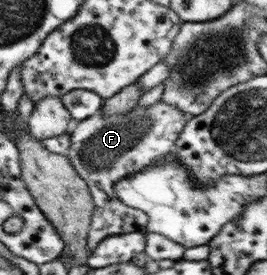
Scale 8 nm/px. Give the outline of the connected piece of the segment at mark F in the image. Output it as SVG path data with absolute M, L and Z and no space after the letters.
M159 100L152 106L138 104L124 114L105 114L99 111L79 121L78 126L71 132L71 148L67 157L87 181L95 203L91 230L87 237L90 254L100 241L108 236L146 229L149 216L125 205L116 197L114 185L124 177L140 172L145 166L172 152L176 139L190 118L190 114Z

